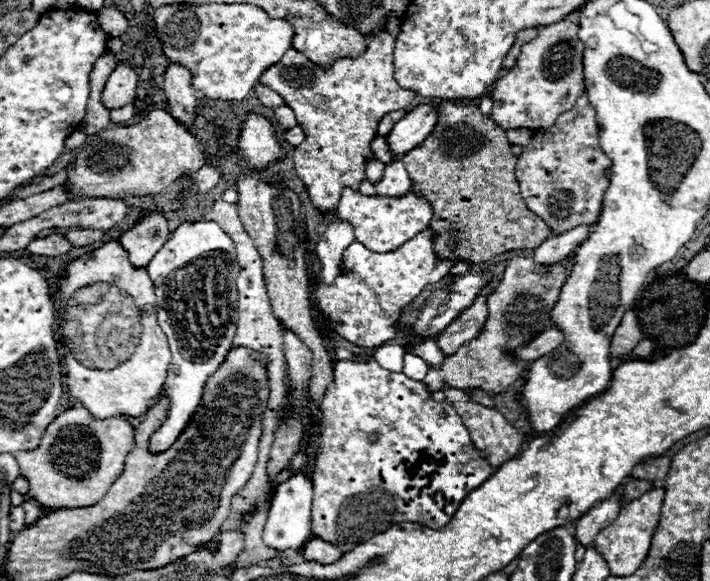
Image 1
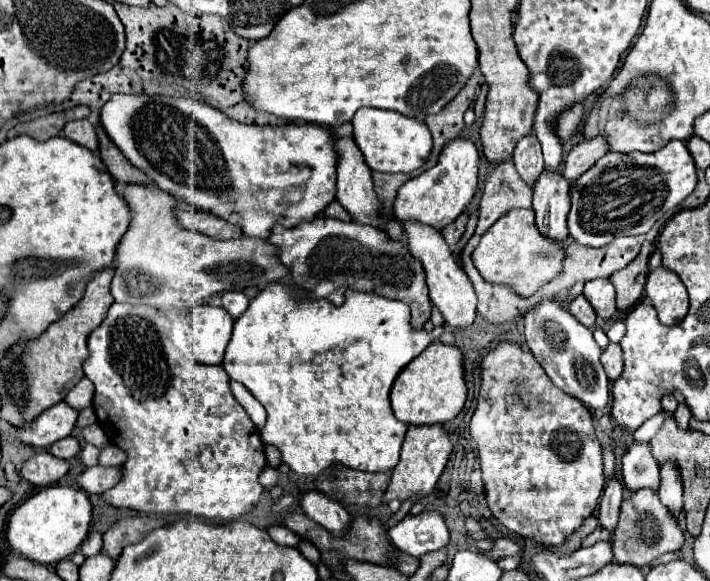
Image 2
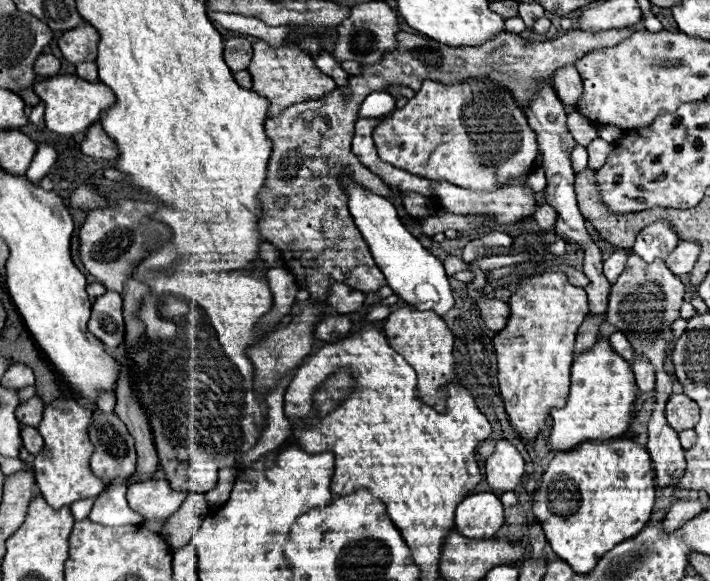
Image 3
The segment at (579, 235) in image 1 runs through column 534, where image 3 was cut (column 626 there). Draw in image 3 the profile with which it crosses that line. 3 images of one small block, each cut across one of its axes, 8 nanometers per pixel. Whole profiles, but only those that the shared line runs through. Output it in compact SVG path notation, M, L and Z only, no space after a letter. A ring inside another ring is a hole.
M618 248L618 250L614 250L614 252L604 260L604 274L606 274L606 278L608 278L610 282L614 282L614 280L622 274L624 264L626 264L630 252L632 252L630 248Z

